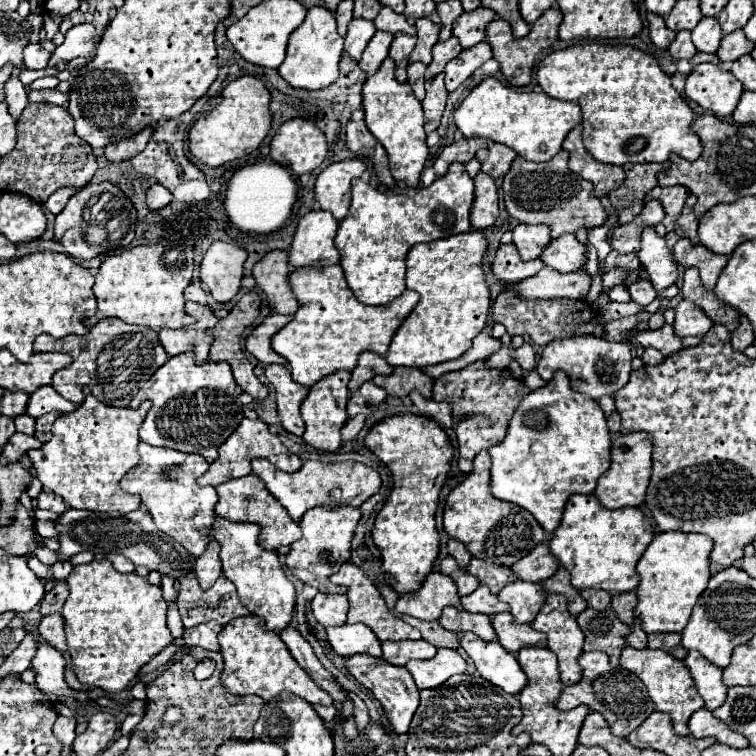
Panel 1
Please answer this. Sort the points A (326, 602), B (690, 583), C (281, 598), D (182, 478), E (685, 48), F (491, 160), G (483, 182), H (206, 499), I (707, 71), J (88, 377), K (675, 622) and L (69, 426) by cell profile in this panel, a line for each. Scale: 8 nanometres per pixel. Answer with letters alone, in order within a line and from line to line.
A
B K
C
D H
E
F
G
I
J
L

